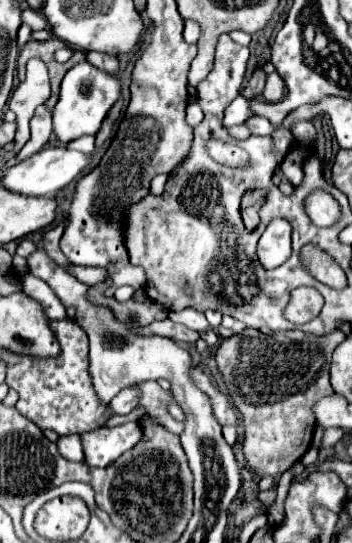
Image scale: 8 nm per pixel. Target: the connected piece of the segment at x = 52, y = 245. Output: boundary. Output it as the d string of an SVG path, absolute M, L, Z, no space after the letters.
M65 220L59 222L55 228L51 228L45 236L43 236L43 250L63 268L71 268L71 262L65 258L65 254L61 252L59 248L59 240L63 236L63 230L65 230Z

